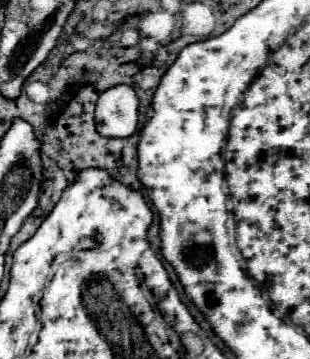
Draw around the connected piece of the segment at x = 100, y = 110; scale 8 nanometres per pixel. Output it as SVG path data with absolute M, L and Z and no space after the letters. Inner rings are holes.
M118 85L104 91L96 103L96 129L106 137L130 137L138 125L138 97L132 87Z

